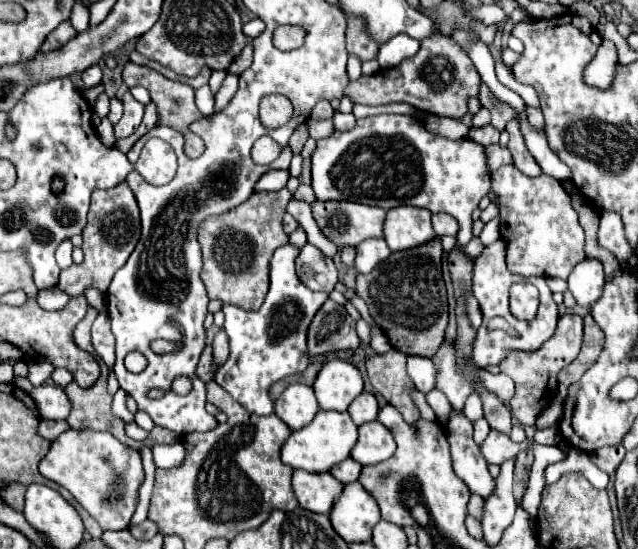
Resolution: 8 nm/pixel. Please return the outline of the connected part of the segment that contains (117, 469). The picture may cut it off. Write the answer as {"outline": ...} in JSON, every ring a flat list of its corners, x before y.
{"outline":[[73,428,51,444,51,450,39,462,39,472,67,488,103,530,125,530,129,526,137,508,139,486,145,478,141,454,137,450,121,444,111,432]]}

